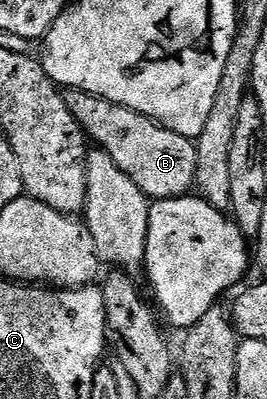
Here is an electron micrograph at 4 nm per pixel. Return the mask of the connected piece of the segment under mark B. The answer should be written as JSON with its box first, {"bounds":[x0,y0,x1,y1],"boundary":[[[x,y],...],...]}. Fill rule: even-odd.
{"bounds":[65,90,197,200],"boundary":[[[69,90],[65,94],[65,103],[71,108],[75,120],[86,135],[92,141],[94,138],[97,141],[96,145],[112,156],[115,164],[119,164],[119,168],[123,168],[123,172],[127,172],[135,180],[135,184],[139,184],[139,188],[150,200],[184,198],[192,191],[189,189],[194,189],[197,180],[197,144],[194,139],[179,136],[179,132],[171,132],[166,126],[156,122],[154,118],[148,118],[134,110],[116,106],[106,98],[100,98],[82,90]]]}

